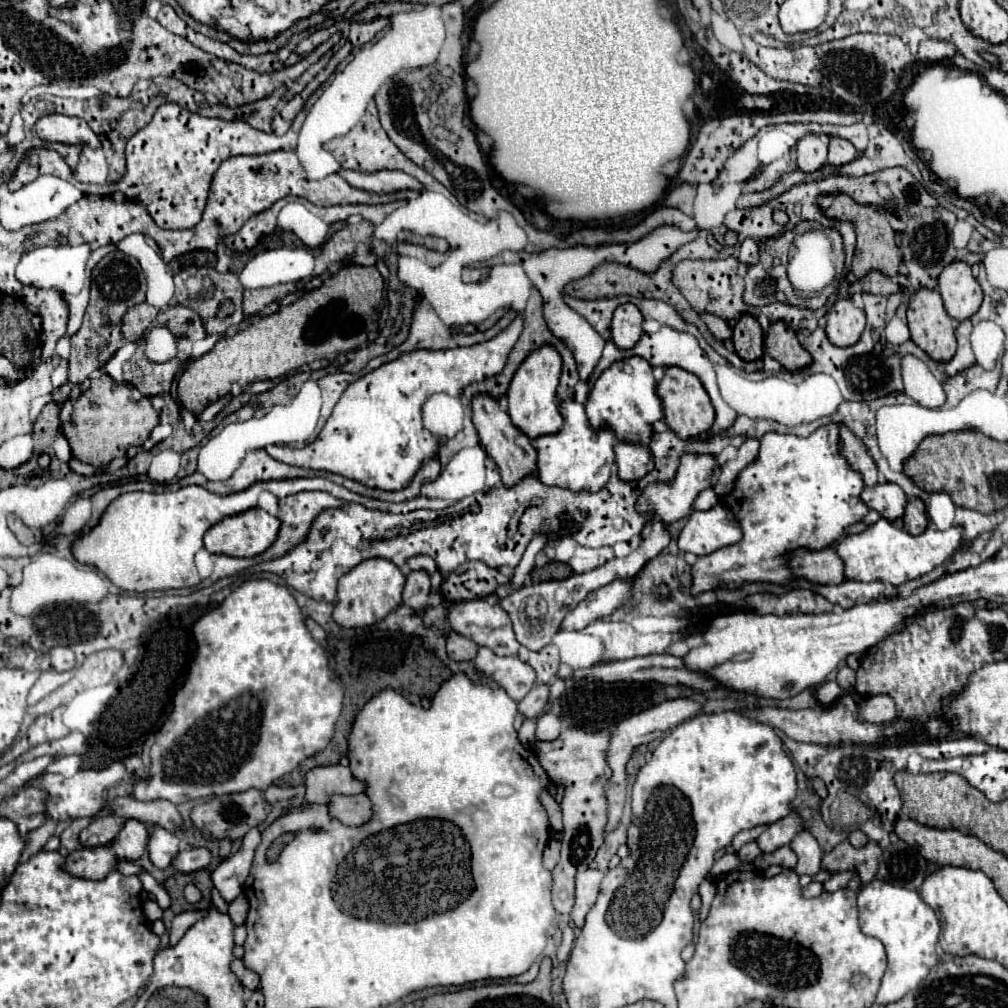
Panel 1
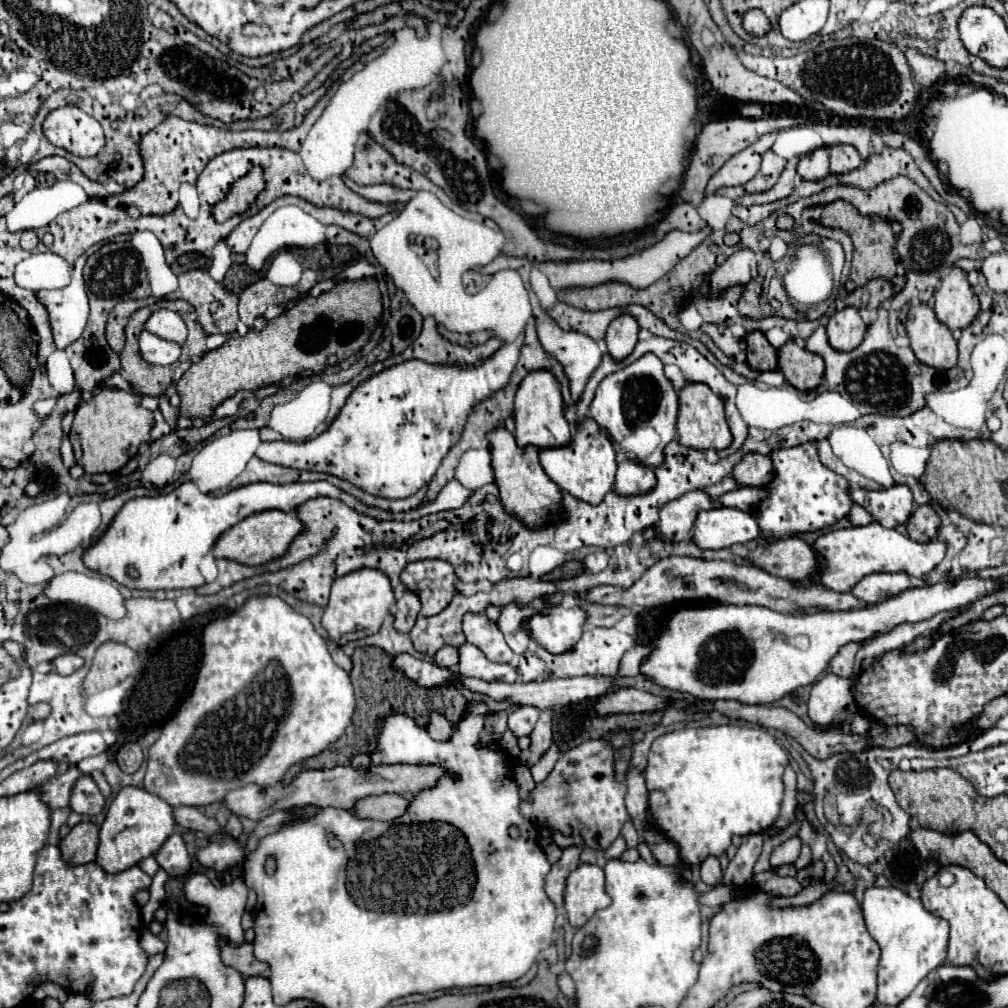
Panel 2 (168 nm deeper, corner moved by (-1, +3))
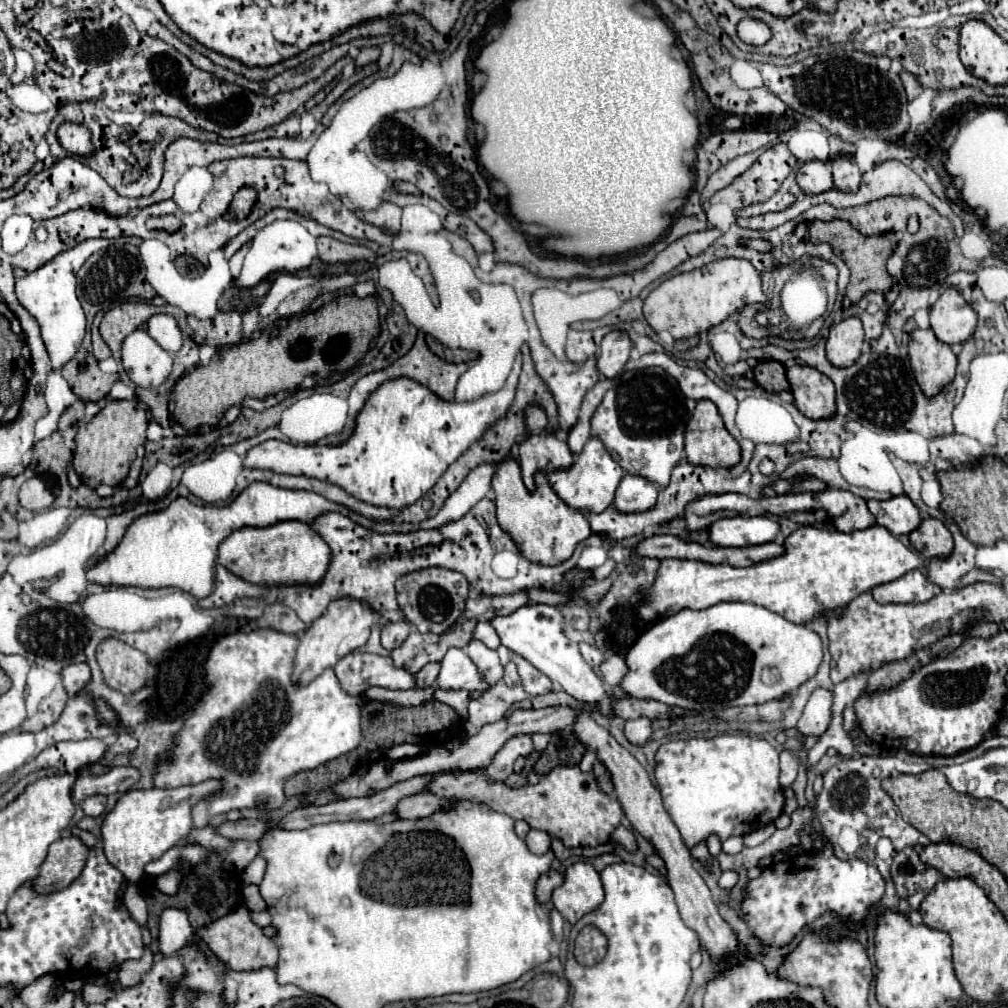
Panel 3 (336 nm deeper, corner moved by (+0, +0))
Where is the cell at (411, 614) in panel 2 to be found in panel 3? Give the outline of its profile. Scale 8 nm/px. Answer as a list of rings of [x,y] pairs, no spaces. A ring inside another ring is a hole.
[[[403,619],[403,621],[395,621],[395,623],[389,623],[381,629],[381,645],[391,651],[395,647],[399,647],[409,635],[409,623]]]

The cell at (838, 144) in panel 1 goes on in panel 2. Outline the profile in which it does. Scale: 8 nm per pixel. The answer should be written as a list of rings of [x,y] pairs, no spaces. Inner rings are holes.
[[[836,144],[830,148],[830,172],[844,174],[862,164],[862,158],[854,146]]]

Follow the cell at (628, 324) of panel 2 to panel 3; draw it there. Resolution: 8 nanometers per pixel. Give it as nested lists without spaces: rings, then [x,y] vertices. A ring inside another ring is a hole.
[[[611,331],[609,335],[605,335],[597,353],[597,371],[607,379],[617,377],[629,359],[631,347],[633,345],[629,337],[621,331]]]

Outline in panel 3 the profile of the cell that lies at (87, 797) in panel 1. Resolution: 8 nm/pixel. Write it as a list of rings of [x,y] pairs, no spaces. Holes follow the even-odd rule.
[[[93,795],[93,797],[87,797],[83,801],[83,811],[89,817],[99,817],[105,811],[105,805],[107,805],[107,797],[105,795]]]

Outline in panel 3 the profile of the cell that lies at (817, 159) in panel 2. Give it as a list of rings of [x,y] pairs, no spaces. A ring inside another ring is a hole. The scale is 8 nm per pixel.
[[[809,161],[797,171],[797,183],[807,195],[819,195],[833,189],[831,165],[821,161]]]

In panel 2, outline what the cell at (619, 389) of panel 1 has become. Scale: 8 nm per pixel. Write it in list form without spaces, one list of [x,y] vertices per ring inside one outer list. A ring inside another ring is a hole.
[[[644,354],[626,368],[608,374],[596,388],[596,396],[590,404],[590,416],[602,430],[610,434],[614,442],[622,442],[626,434],[638,424],[650,424],[660,434],[660,446],[646,460],[646,466],[660,466],[664,460],[664,446],[676,438],[676,416],[678,416],[678,394],[670,380],[664,376],[662,362],[654,354]]]

